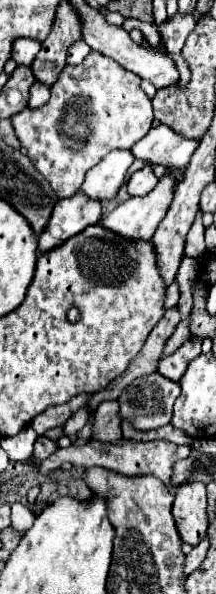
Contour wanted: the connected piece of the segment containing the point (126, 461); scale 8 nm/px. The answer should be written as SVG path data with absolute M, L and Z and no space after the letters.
M91 439L85 445L69 445L65 449L57 449L49 459L45 459L43 463L39 463L39 467L35 469L41 475L49 475L53 471L57 471L61 467L61 463L71 463L77 467L105 467L123 475L145 475L145 473L153 473L157 479L161 479L163 483L169 483L171 479L171 467L175 461L185 459L191 453L189 445L177 445L171 443L167 439L153 439L153 441L131 441L131 439L121 439L121 443L103 443L97 439Z

